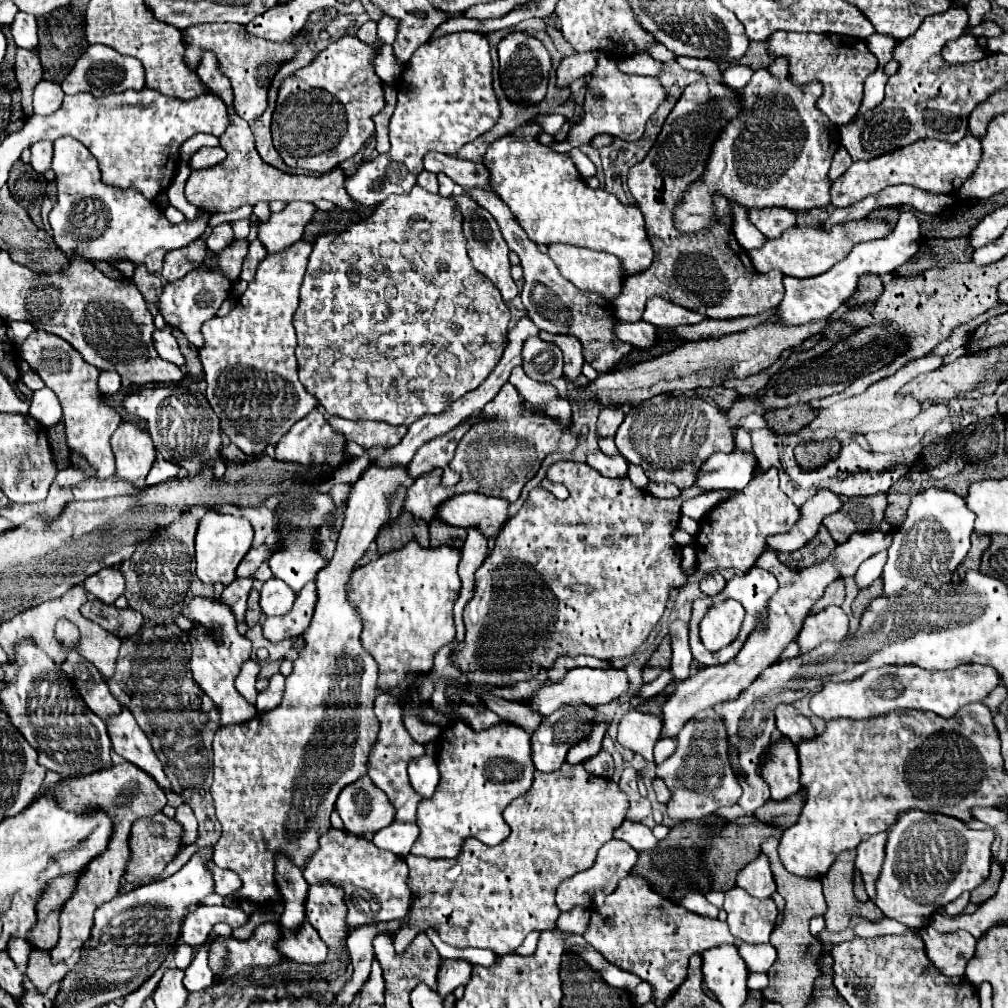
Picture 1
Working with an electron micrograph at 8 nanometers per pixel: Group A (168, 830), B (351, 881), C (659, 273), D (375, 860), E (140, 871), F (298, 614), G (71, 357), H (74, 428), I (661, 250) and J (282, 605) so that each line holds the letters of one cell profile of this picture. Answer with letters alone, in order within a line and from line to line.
A E
B D
C I
F
G H
J

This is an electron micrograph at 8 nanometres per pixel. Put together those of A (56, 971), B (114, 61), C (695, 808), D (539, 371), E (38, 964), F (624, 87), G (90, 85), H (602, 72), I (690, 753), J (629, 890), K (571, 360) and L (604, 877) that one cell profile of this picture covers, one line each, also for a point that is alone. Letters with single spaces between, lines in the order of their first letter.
A E
B G
C I
D
F H
J
K
L

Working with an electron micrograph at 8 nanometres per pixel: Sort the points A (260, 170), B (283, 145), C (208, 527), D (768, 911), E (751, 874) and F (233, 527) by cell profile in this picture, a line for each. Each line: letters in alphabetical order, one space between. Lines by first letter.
A
B
C F
D
E

